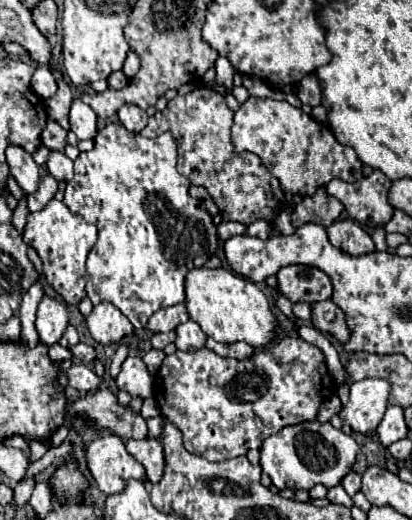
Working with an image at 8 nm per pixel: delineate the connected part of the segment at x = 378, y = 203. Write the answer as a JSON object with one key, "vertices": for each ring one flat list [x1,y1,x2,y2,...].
{"vertices":[[375,170,371,176,361,178,359,182,353,182,353,184,343,182,343,180,331,180,327,184,327,194,335,196,345,206,347,214,353,220,357,220,363,226,373,226,375,228,375,226,385,226,385,222,389,222,389,218,393,216,395,208,389,204,389,188,391,188,391,184,393,182,385,174]]}

